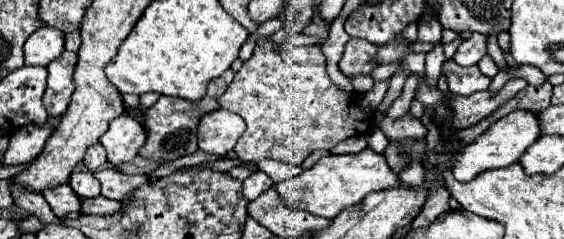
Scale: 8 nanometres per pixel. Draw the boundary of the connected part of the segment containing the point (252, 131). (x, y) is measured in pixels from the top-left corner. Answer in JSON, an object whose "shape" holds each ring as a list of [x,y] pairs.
{"shape":[[[258,38],[254,54],[238,70],[228,90],[218,98],[220,108],[244,118],[246,130],[234,146],[244,162],[262,158],[282,160],[300,166],[314,150],[330,150],[338,142],[366,134],[374,124],[368,110],[360,108],[358,98],[336,86],[326,72],[326,56],[318,46],[304,46],[278,52],[280,44]]]}

